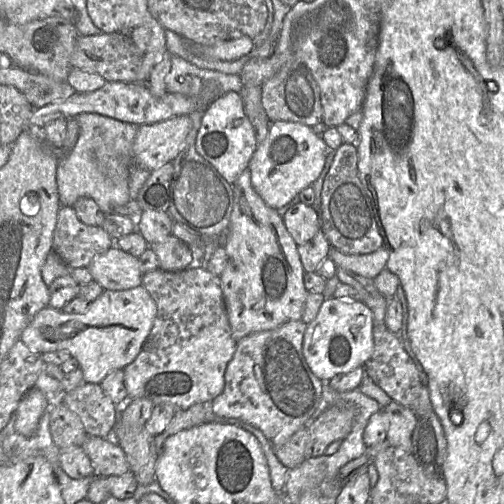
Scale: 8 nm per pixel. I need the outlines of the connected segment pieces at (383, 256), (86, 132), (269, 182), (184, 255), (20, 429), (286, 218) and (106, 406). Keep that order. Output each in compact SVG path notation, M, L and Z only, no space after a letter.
M330 246L328 258L334 262L336 267L374 279L386 267L389 252L385 247L380 247L369 254L346 255L335 247Z
M91 112L81 113L75 118L80 126L75 146L67 153L61 154L60 150L56 150L49 144L58 155L56 185L60 204L61 206L73 206L80 197L89 197L97 203L104 214L114 213L117 206L122 206L131 199L128 179L130 167L135 164L132 146L140 126Z
M277 121L270 125L265 140L257 145L248 164L251 183L264 202L279 209L290 202L304 188L312 186L326 162L331 150L323 138L312 131L310 126L295 122Z
M173 234L164 241L149 246L156 253L160 269L167 272L181 271L191 262L191 249Z
M37 387L29 390L15 411L17 433L31 437L36 432L41 417L49 409L50 405L41 390Z
M302 202L290 207L283 216L283 222L297 246L313 238L320 230L317 212Z
M85 382L66 392L63 403L80 418L88 436L112 439L118 406L105 395L100 384Z

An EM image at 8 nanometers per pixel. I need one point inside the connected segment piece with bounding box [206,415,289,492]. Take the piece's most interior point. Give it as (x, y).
(278, 472)

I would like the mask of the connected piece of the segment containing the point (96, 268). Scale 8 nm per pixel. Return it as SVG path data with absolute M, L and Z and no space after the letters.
M116 245L98 255L88 269L93 280L104 290L122 291L142 285L144 273L139 258Z

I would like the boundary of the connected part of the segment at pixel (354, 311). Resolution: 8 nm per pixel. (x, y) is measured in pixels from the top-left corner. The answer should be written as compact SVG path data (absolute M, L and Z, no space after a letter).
M324 299L319 311L304 332L302 352L312 373L322 382L364 366L374 349L373 313L361 301Z

